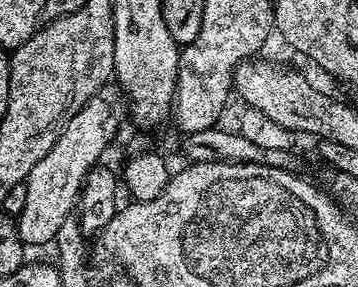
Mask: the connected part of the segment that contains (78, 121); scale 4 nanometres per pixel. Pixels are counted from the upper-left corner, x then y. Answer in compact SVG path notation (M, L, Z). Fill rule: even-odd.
M117 84L105 85L64 127L62 134L52 143L52 151L32 167L24 182L28 196L24 199L24 211L16 218L18 234L23 246L49 246L57 235L64 219L75 212L82 183L92 166L103 160L102 152L118 133L124 117L124 94Z

